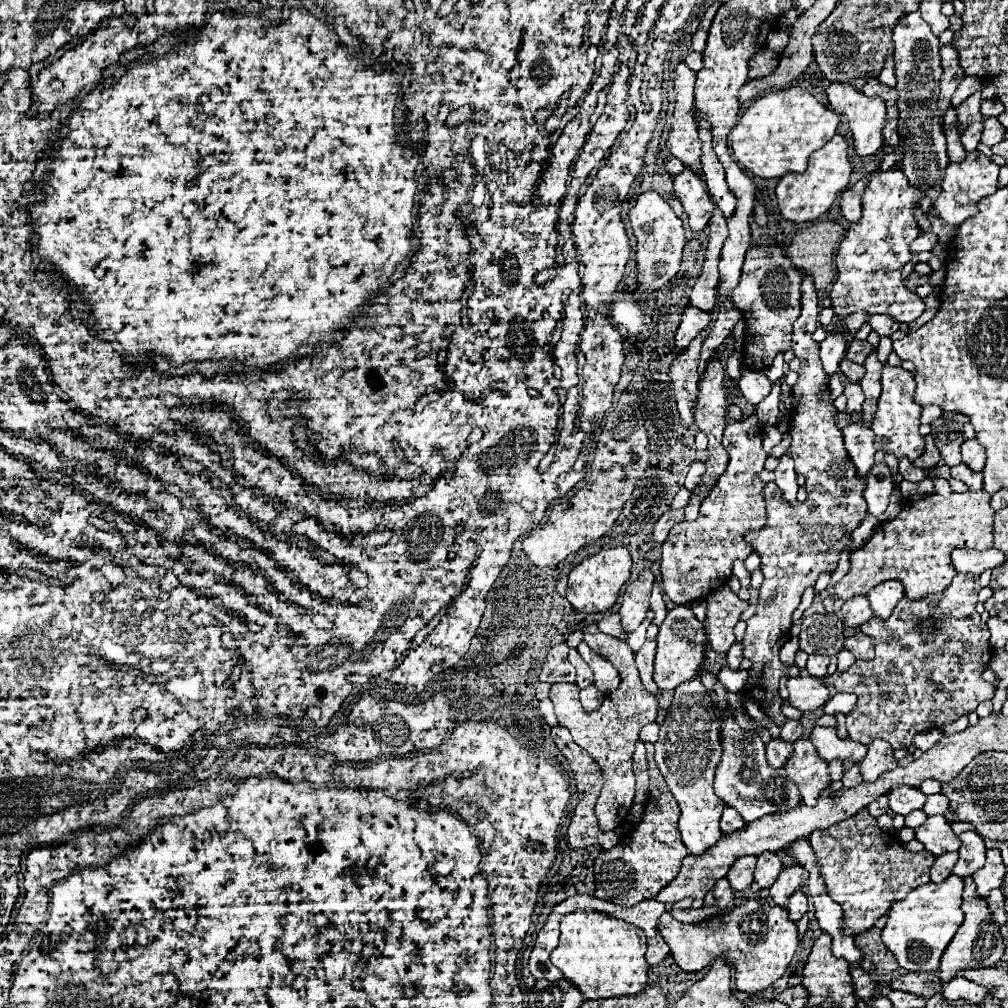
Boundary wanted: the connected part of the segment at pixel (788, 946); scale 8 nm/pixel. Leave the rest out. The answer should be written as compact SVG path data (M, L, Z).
M748 898L726 914L706 918L698 924L682 924L664 912L660 916L660 934L670 946L670 954L684 972L698 972L716 958L726 960L734 968L740 992L760 992L772 986L788 968L796 948L798 930L782 906L768 904L760 898Z

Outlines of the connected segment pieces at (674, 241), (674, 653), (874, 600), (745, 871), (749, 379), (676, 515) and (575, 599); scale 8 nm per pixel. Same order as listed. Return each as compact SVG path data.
M648 190L636 198L636 204L630 210L630 224L638 240L638 250L636 250L638 290L634 292L634 298L646 300L648 296L642 296L644 292L658 290L678 274L684 248L684 226L682 220L670 208L670 204L654 190Z
M674 606L666 620L660 624L658 632L658 648L656 648L656 664L654 664L654 682L660 690L674 690L678 684L696 676L704 662L702 644L704 644L704 626L692 616L688 606Z
M888 580L888 582L876 584L866 596L870 600L870 608L872 608L874 616L888 618L892 614L892 608L904 596L904 588L898 580Z
M744 856L740 860L736 860L728 872L728 880L730 880L730 886L734 890L744 890L752 884L752 872L754 872L754 864L756 864L756 858L754 856Z
M746 370L746 374L740 378L740 390L744 394L744 398L750 404L758 404L760 400L764 400L768 396L768 392L772 390L772 382L764 376L764 372L760 370Z
M668 510L668 512L664 512L664 514L658 518L658 522L654 524L654 532L652 532L654 540L656 540L658 544L662 544L662 542L668 538L668 532L672 530L672 526L674 526L676 522L680 522L682 516L684 516L682 510Z
M616 546L610 550L600 550L598 554L592 554L584 558L578 566L574 566L568 574L568 592L566 598L578 612L604 612L616 604L616 598L630 578L630 552L624 546Z

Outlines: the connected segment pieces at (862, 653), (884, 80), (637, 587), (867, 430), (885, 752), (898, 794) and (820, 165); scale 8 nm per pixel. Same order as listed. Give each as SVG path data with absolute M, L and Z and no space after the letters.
M854 632L844 640L844 646L858 658L858 660L870 660L874 656L874 644L872 638L864 632Z
M892 56L886 58L884 68L882 68L878 80L880 80L880 84L884 84L884 86L888 86L888 88L894 88L894 84L896 84L896 76L894 76L894 60L892 60Z
M644 570L634 582L628 582L624 592L622 592L622 602L620 602L620 618L622 618L622 630L626 634L632 634L634 628L642 622L646 616L646 610L650 606L650 590L654 584L654 574L650 570Z
M856 422L856 424L848 424L842 432L844 432L844 444L848 456L852 458L858 474L866 476L868 470L874 466L874 452L876 452L872 428L862 422Z
M876 738L868 746L868 754L866 754L866 758L858 766L860 766L862 778L866 782L874 782L882 772L888 772L888 770L896 768L898 766L898 760L894 756L892 746L886 740Z
M900 786L900 788L894 788L892 792L888 792L888 800L890 800L890 810L906 816L914 810L922 810L926 796L918 788Z
M836 134L830 142L826 142L820 150L816 150L810 156L808 168L804 172L790 172L780 178L776 186L776 198L778 198L778 208L780 214L790 220L790 222L812 222L818 220L836 200L836 196L846 190L848 180L850 180L852 168L848 160L848 144L844 136Z

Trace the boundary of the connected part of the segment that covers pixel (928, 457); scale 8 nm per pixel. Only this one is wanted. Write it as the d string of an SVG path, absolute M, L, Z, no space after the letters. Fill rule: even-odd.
M924 436L924 440L926 440L926 450L924 450L924 454L922 454L918 460L914 460L912 464L918 466L918 468L922 468L922 470L928 470L928 468L934 468L934 466L938 464L940 454L938 454L938 448L934 446L932 436Z

